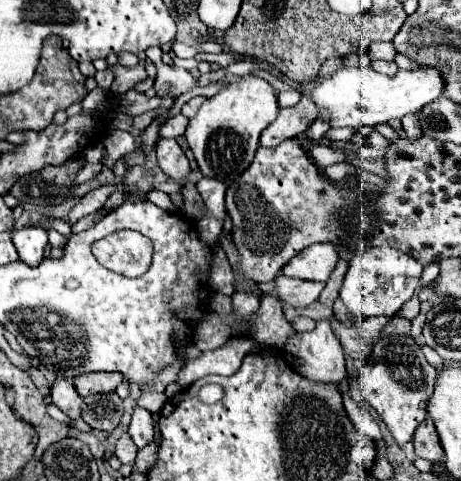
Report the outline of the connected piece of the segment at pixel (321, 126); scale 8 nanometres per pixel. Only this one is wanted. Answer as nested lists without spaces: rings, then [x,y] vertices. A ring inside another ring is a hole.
[[[316,119],[316,121],[312,123],[312,127],[306,131],[306,135],[308,135],[310,141],[318,141],[318,139],[324,137],[324,133],[330,131],[330,129],[332,129],[332,127],[330,127],[328,121],[324,121],[324,119]]]

